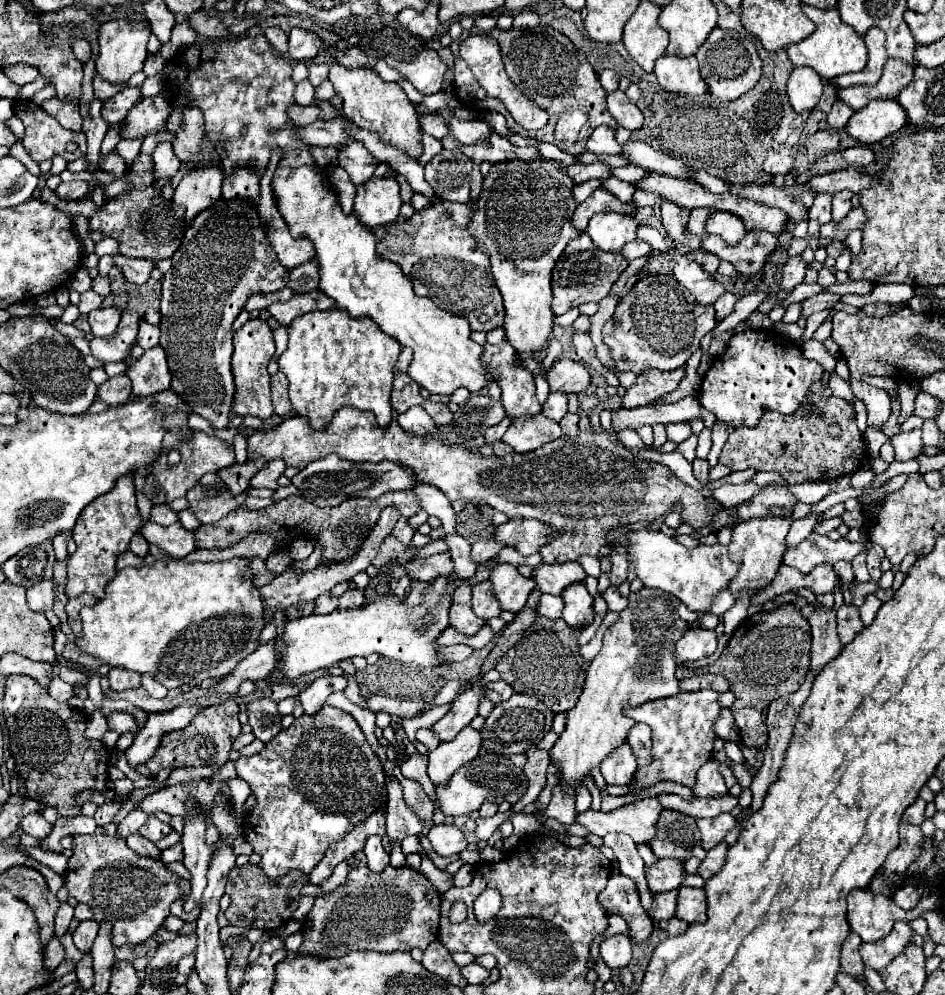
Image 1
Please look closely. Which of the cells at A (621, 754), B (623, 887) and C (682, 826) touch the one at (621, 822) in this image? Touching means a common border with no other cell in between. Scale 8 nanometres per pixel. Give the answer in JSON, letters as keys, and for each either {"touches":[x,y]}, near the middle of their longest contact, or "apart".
{"A":"apart","B":"apart","C":{"touches":[656,826]}}

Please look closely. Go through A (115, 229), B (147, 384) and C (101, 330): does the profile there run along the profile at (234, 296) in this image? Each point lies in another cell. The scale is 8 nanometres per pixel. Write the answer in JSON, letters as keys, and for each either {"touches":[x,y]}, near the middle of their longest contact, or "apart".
{"A":{"touches":[181,241]},"B":{"touches":[167,364]},"C":"apart"}

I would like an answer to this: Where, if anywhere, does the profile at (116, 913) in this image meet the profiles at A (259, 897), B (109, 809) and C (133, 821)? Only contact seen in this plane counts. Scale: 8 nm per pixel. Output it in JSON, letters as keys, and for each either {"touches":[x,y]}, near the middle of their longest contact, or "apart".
{"A":"apart","B":{"touches":[105,825]},"C":{"touches":[117,835]}}

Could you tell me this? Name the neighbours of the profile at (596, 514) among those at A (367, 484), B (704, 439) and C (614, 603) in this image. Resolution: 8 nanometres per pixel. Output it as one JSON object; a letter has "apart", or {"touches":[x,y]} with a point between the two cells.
{"A":{"touches":[364,461]},"B":"apart","C":"apart"}

